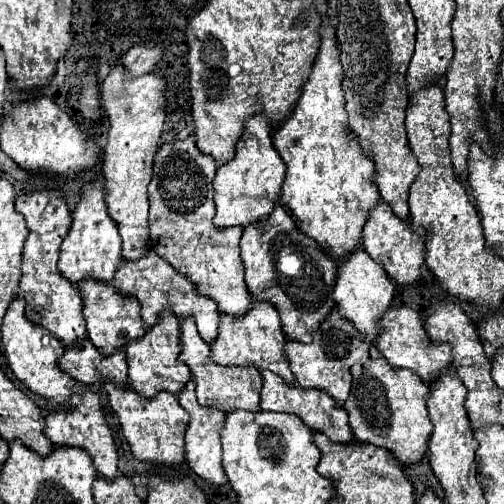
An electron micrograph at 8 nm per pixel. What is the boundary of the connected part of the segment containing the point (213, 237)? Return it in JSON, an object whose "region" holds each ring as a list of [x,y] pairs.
{"region":[[[188,136],[182,142],[166,144],[160,152],[156,152],[152,182],[148,184],[148,200],[150,200],[150,238],[152,250],[164,258],[174,270],[180,270],[198,290],[198,294],[212,298],[218,304],[220,314],[244,316],[252,306],[252,296],[244,282],[244,264],[240,258],[240,238],[242,228],[224,228],[216,230],[214,218],[214,200],[212,200],[212,178],[216,174],[216,164],[210,156],[200,154],[194,146],[194,138]]]}

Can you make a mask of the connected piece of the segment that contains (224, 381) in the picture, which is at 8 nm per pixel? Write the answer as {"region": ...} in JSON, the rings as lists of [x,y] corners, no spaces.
{"region":[[[186,318],[180,322],[182,328],[182,354],[180,362],[184,362],[196,380],[196,396],[200,406],[210,408],[216,406],[224,414],[230,414],[232,410],[248,410],[248,412],[260,412],[260,390],[262,390],[262,374],[254,366],[238,366],[238,368],[226,368],[212,362],[210,346],[200,338],[196,324],[192,318]]]}

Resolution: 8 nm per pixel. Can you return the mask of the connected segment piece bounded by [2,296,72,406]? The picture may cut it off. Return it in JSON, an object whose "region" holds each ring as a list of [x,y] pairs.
{"region":[[[14,298],[10,304],[4,322],[2,322],[2,344],[6,352],[6,360],[14,376],[34,394],[46,398],[50,404],[60,406],[70,402],[70,378],[58,368],[58,360],[64,354],[64,346],[58,338],[52,338],[48,330],[36,326],[34,322],[28,322],[24,314],[24,298]]]}

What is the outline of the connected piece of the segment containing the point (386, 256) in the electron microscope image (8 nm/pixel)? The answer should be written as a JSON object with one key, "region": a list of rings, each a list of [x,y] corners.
{"region":[[[380,202],[372,210],[372,214],[364,226],[364,250],[374,258],[374,262],[378,262],[386,270],[388,278],[392,278],[394,284],[412,286],[420,278],[422,264],[424,264],[422,232],[424,230],[412,230],[412,226],[408,222],[404,222],[392,214],[392,210],[386,202]]]}

